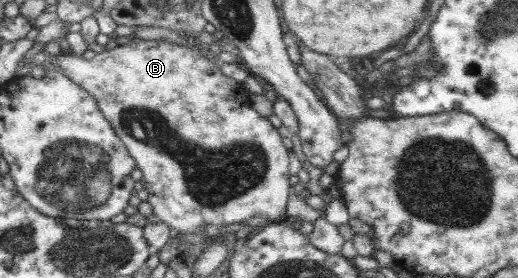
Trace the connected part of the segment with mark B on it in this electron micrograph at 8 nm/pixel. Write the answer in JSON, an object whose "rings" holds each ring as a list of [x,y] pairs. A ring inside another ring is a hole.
{"rings":[[[131,38],[121,41],[121,43],[115,48],[111,48],[111,50],[98,50],[92,60],[86,60],[82,56],[77,57],[72,55],[72,53],[66,54],[61,51],[57,55],[37,53],[30,62],[18,69],[16,72],[17,76],[29,76],[33,64],[41,66],[44,70],[57,69],[96,99],[97,106],[104,114],[105,120],[111,124],[115,134],[121,139],[129,155],[135,159],[136,167],[141,170],[144,189],[148,192],[147,201],[151,204],[154,215],[159,217],[160,222],[167,223],[171,229],[182,232],[183,235],[210,234],[222,226],[241,223],[241,221],[245,222],[248,218],[253,218],[253,216],[267,218],[269,222],[275,222],[285,217],[287,198],[293,192],[289,180],[288,149],[283,145],[282,137],[277,132],[277,128],[271,125],[269,119],[259,115],[250,106],[248,90],[240,82],[223,74],[220,69],[220,62],[216,59],[204,57],[191,46],[167,42],[165,40]]]}

